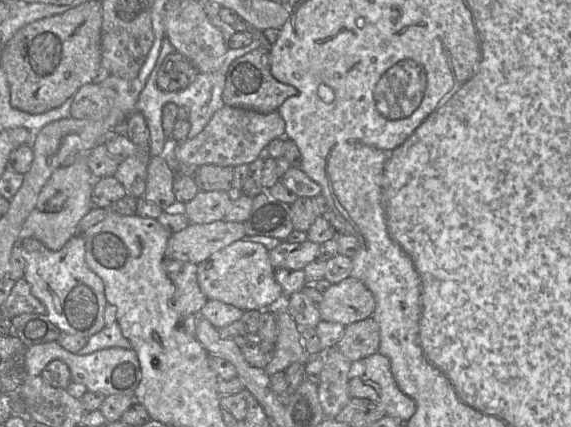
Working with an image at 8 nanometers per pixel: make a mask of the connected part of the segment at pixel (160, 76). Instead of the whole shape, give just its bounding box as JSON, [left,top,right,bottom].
[156,50,198,91]

